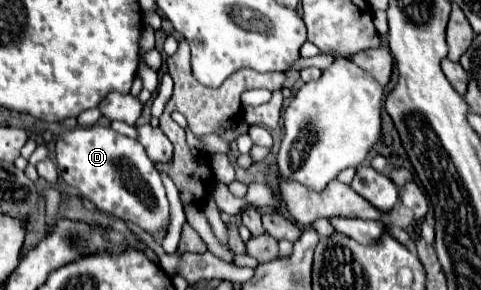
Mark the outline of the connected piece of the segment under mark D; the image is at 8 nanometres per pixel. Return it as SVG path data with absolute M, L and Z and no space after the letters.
M102 125L76 127L58 135L56 159L60 177L74 185L100 211L118 215L124 221L132 221L136 227L148 233L168 227L170 217L164 183L144 147L136 139L124 137Z

